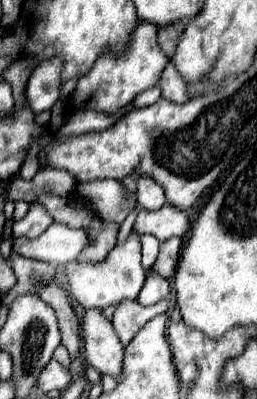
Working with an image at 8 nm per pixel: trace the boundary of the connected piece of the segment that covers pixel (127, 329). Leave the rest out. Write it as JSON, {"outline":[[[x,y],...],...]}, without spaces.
{"outline":[[[165,298],[153,306],[141,306],[137,300],[125,300],[121,306],[117,306],[113,314],[113,326],[123,346],[127,346],[133,336],[155,316],[167,312],[171,306],[171,300]]]}

